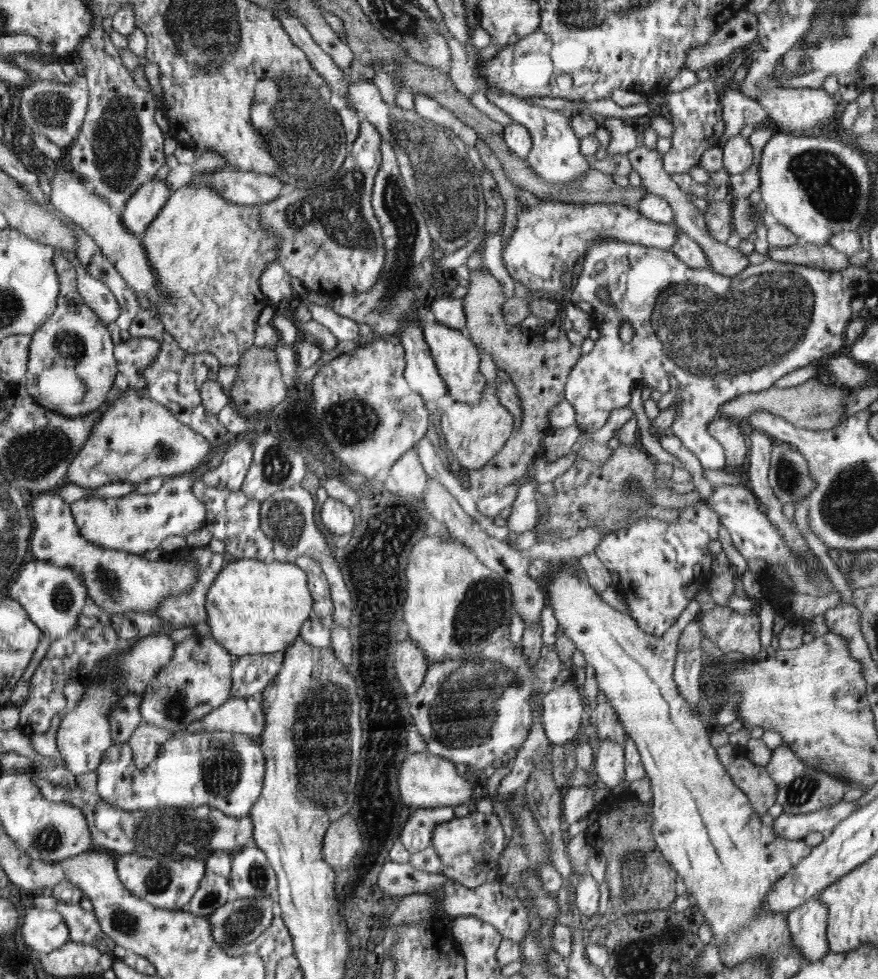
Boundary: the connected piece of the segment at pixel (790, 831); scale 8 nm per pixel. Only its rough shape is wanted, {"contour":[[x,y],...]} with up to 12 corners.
{"contour":[[840,801],[816,812],[775,818],[773,833],[802,840],[825,835],[859,804]]}

